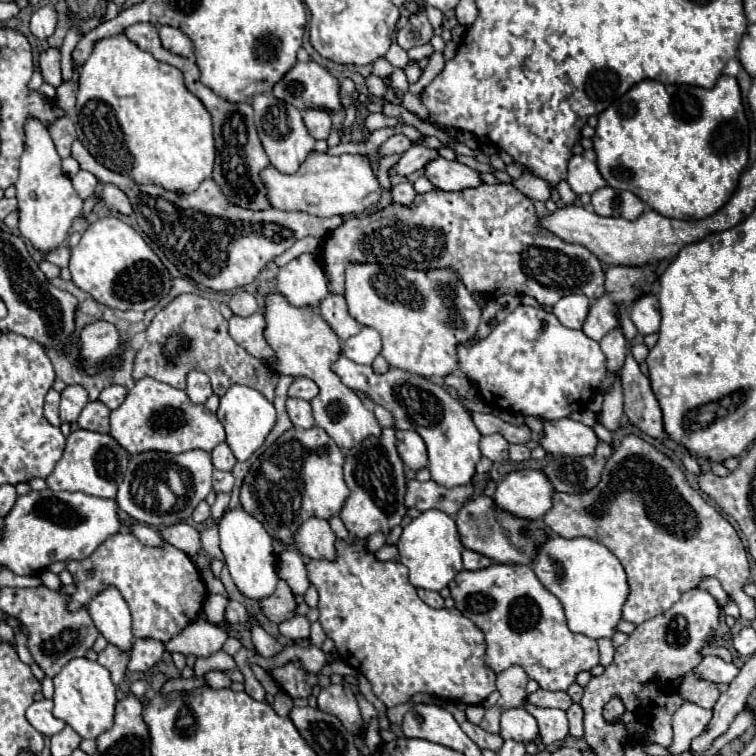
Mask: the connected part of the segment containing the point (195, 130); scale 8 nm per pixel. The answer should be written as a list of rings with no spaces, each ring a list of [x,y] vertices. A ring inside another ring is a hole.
[[[117,34],[115,38],[105,38],[99,40],[91,52],[91,56],[87,58],[87,62],[81,68],[81,76],[79,76],[79,92],[77,92],[77,112],[79,112],[79,124],[83,130],[83,136],[79,138],[81,144],[91,152],[91,156],[105,168],[119,172],[123,176],[133,178],[137,184],[157,184],[163,186],[165,190],[171,192],[195,192],[197,186],[205,180],[211,178],[213,172],[213,160],[215,160],[215,146],[213,146],[213,126],[211,126],[211,116],[207,112],[207,108],[203,106],[203,102],[199,102],[199,98],[195,94],[191,94],[183,82],[183,72],[175,66],[169,66],[165,62],[155,60],[151,54],[139,50],[131,40],[127,40],[125,34]]]

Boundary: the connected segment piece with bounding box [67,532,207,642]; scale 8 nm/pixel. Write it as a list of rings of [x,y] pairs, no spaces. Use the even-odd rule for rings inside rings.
[[[129,532],[113,534],[89,558],[71,562],[67,570],[73,574],[73,584],[77,586],[67,602],[67,610],[77,612],[87,608],[99,592],[107,586],[115,586],[129,604],[135,638],[153,638],[159,642],[175,638],[199,616],[207,598],[207,586],[201,572],[187,554],[167,542],[155,548],[145,546]]]

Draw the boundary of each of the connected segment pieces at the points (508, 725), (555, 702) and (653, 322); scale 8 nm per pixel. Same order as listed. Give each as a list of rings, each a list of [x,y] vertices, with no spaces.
[[[515,708],[515,710],[505,710],[501,716],[501,736],[507,740],[515,740],[515,742],[525,742],[531,744],[539,738],[539,728],[537,728],[537,720],[523,708]]]
[[[539,688],[535,694],[531,694],[527,698],[527,702],[541,706],[541,708],[561,708],[561,710],[569,710],[569,706],[573,704],[567,692],[549,692]]]
[[[647,294],[647,296],[641,296],[639,300],[635,300],[631,306],[631,320],[637,326],[639,334],[643,334],[643,336],[659,332],[661,312],[659,312],[657,296]]]

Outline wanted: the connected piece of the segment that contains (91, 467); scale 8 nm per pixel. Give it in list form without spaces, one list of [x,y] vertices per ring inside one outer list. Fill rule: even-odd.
[[[73,430],[67,436],[67,446],[63,450],[61,460],[55,470],[45,478],[51,490],[67,490],[67,492],[83,492],[97,498],[115,498],[119,482],[127,470],[129,454],[111,438],[109,434],[91,432],[91,430]]]

